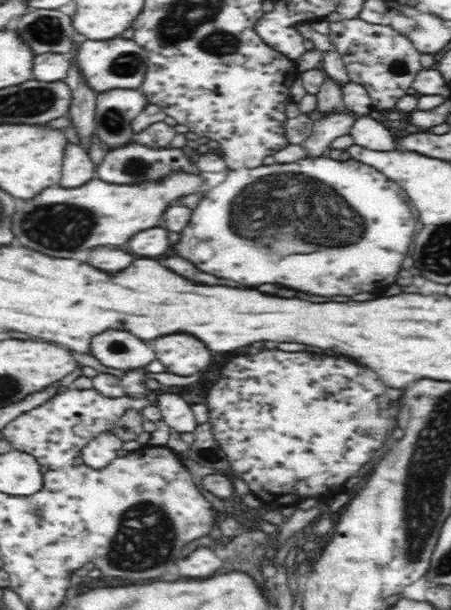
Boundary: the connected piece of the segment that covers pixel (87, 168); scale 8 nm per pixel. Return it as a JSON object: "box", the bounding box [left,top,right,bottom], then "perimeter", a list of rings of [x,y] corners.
{"box":[59,146,98,188],"perimeter":[[[69,146],[67,152],[65,152],[63,178],[61,178],[59,185],[77,188],[79,185],[87,184],[87,181],[95,178],[98,178],[96,164],[91,156],[79,146]]]}

